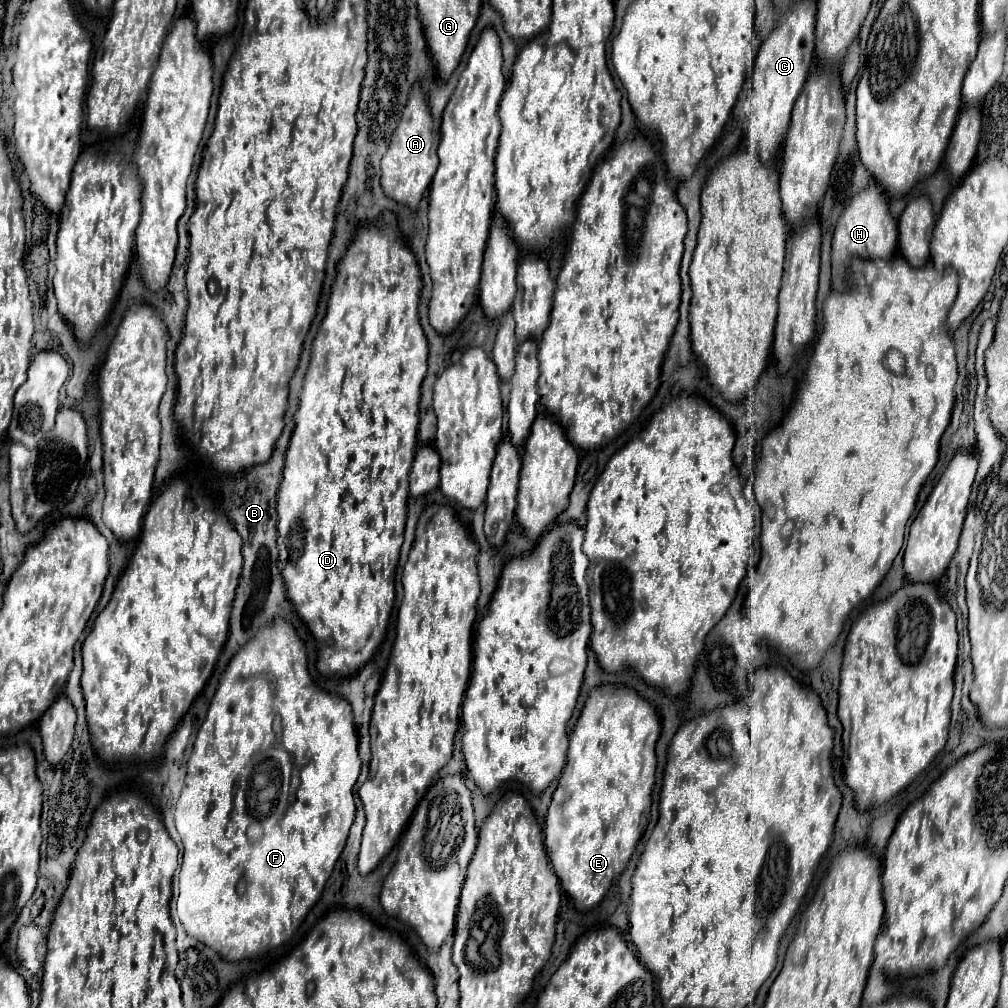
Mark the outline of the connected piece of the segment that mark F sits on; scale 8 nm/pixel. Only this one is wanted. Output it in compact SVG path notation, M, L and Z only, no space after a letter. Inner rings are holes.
M276 620L274 624L262 628L254 640L250 640L240 652L230 660L226 672L220 678L220 686L210 702L208 716L204 724L198 730L192 756L188 760L188 774L182 788L182 794L176 804L176 828L182 836L184 844L184 858L182 858L182 870L180 870L180 896L178 896L178 918L186 932L200 940L202 944L208 944L216 954L224 956L228 962L238 962L244 958L254 958L268 954L272 948L288 942L298 926L302 924L308 910L320 900L324 886L334 870L336 860L342 854L342 848L348 838L348 830L354 822L356 814L356 802L352 788L356 784L356 778L360 774L360 758L358 758L358 736L352 722L352 708L348 700L342 696L324 692L314 686L310 674L308 674L308 662L306 662L306 648L294 628L286 620ZM250 824L262 826L262 838L258 842L250 842L246 836L246 830ZM238 880L246 880L246 894L236 894Z

